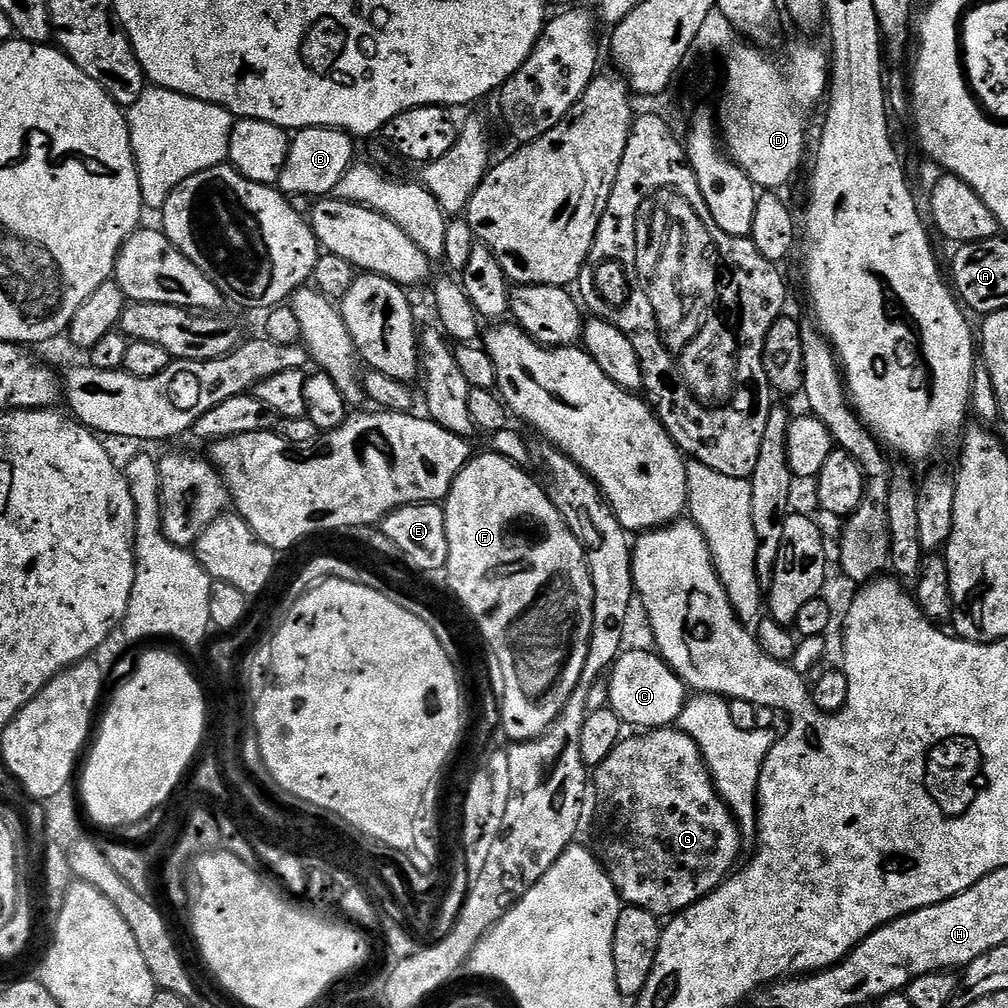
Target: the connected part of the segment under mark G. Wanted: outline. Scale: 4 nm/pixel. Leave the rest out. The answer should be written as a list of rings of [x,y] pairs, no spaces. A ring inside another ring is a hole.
[[[676,726],[653,728],[643,734],[632,735],[636,736],[630,737],[629,740],[628,737],[621,739],[619,746],[610,754],[610,758],[606,758],[606,762],[599,764],[590,776],[590,784],[594,792],[596,788],[596,804],[600,807],[601,818],[604,819],[604,833],[600,836],[598,859],[608,872],[609,878],[614,882],[620,899],[625,905],[650,910],[655,916],[661,918],[671,918],[684,912],[704,896],[709,896],[719,884],[723,884],[728,879],[730,873],[737,867],[736,859],[740,856],[742,837],[731,810],[718,794],[716,783],[712,781],[712,776],[708,773],[704,756],[700,753],[700,748],[694,742],[694,738],[690,738]]]

